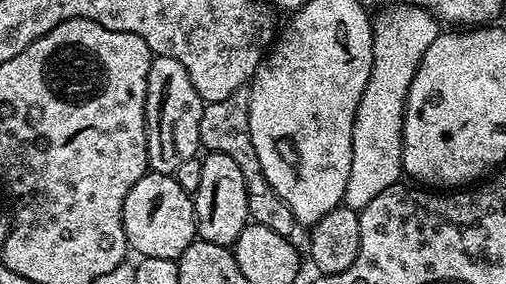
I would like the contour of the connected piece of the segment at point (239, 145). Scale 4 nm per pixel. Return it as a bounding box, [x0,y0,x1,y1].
[199,88,297,237]

